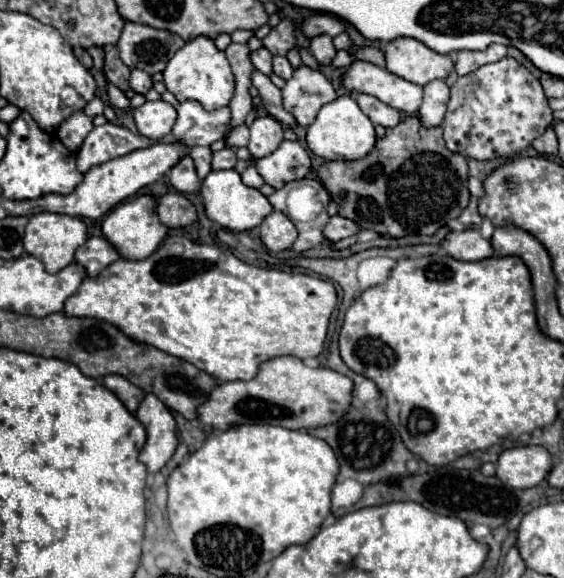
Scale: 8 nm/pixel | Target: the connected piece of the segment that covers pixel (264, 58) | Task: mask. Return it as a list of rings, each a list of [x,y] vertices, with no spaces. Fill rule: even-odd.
[[[261,47],[261,49],[257,49],[257,51],[251,53],[251,61],[253,61],[255,69],[261,71],[263,75],[271,75],[271,73],[273,73],[273,69],[271,69],[271,59],[273,59],[273,55],[271,55],[265,47]]]

